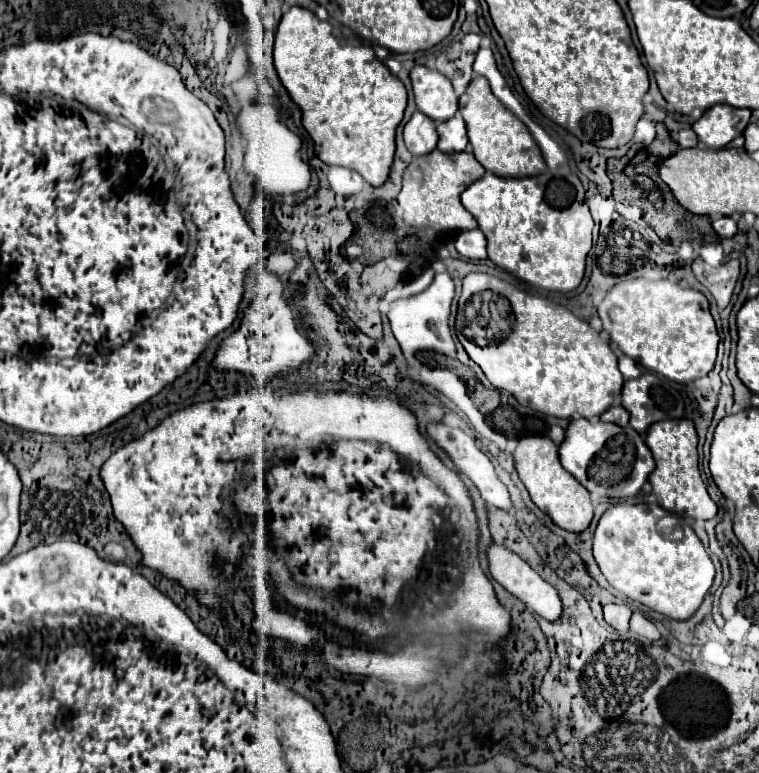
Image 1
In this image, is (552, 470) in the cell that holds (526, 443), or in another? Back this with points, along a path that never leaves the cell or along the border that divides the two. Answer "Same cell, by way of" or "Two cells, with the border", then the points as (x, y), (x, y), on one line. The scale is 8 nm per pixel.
Same cell, by way of (539, 459)

